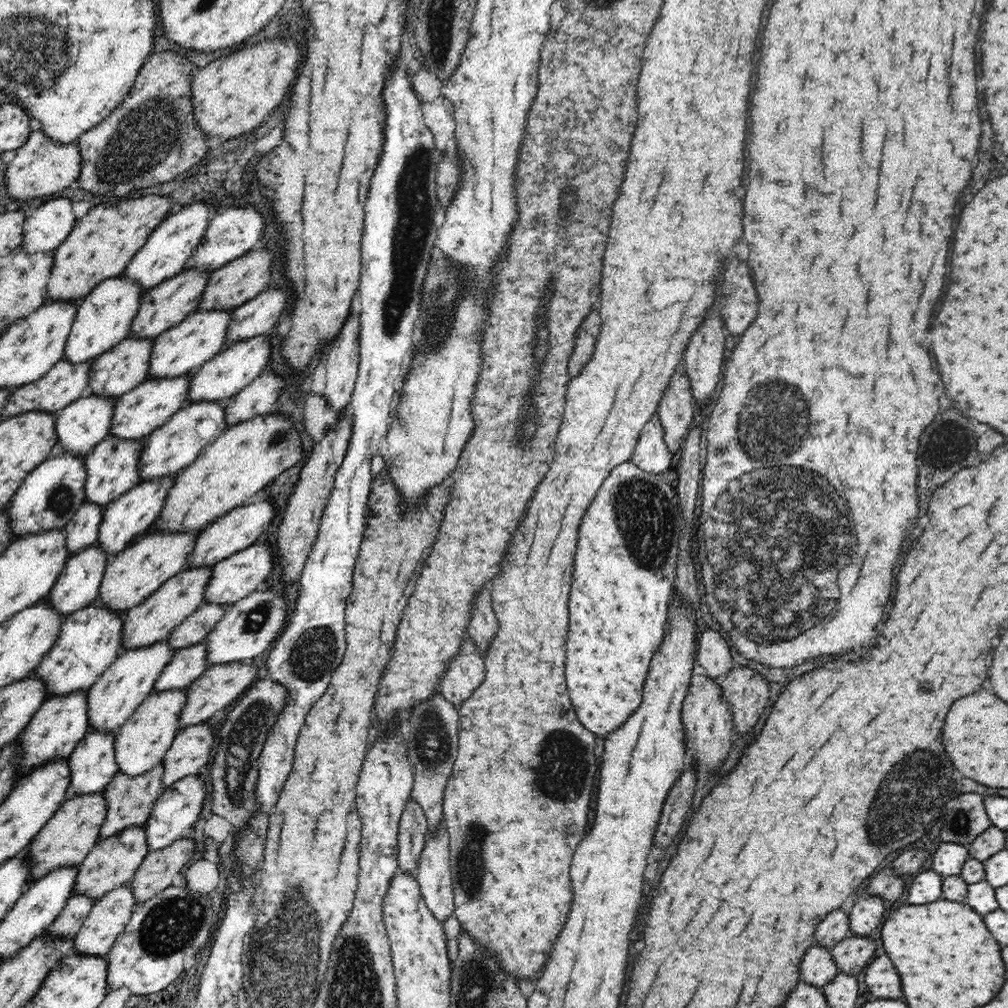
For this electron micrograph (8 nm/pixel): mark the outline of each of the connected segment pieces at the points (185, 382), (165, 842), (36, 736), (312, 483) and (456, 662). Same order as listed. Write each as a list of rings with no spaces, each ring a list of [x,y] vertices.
[[[186,372],[172,378],[149,378],[137,388],[117,400],[111,435],[125,440],[140,440],[160,428],[184,404],[188,403],[195,372]]]
[[[198,773],[185,776],[175,783],[166,786],[164,794],[156,800],[152,808],[152,814],[145,822],[149,852],[167,848],[168,845],[172,845],[178,838],[184,838],[190,825],[200,818],[200,814],[204,810],[206,796],[208,796],[206,782]]]
[[[88,690],[64,693],[63,695],[48,696],[34,714],[30,724],[24,728],[16,741],[22,747],[24,758],[20,760],[20,774],[18,779],[32,772],[36,767],[47,760],[68,757],[74,752],[74,748],[90,729],[88,723]]]
[[[352,409],[339,412],[336,424],[326,432],[326,436],[313,446],[313,451],[308,454],[302,467],[298,481],[290,492],[290,500],[284,512],[284,520],[279,526],[277,544],[280,556],[284,558],[285,567],[283,580],[294,580],[301,576],[312,545],[316,542],[320,528],[320,520],[325,512],[327,501],[332,494],[336,470],[342,466],[348,445],[351,444],[354,427],[354,413]]]
[[[466,638],[462,650],[452,660],[448,672],[439,684],[439,694],[454,708],[459,709],[485,678],[485,661],[479,656],[472,641]]]

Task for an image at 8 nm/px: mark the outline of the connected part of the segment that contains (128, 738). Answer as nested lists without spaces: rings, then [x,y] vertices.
[[[187,688],[156,690],[148,695],[133,715],[118,729],[114,749],[120,771],[138,776],[156,764],[164,761],[164,756],[176,738],[180,716],[188,704]]]

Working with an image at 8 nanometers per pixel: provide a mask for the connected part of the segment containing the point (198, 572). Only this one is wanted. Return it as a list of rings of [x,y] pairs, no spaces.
[[[200,565],[199,567],[183,568],[176,576],[172,576],[160,585],[150,596],[140,604],[126,611],[124,622],[123,650],[144,648],[154,644],[161,638],[168,637],[174,627],[184,622],[202,603],[212,580],[214,565]]]

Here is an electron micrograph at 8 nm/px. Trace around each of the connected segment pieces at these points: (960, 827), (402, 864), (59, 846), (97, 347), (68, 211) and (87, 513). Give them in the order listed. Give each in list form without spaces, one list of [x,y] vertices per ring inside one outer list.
[[[961,794],[946,804],[943,813],[941,843],[972,844],[993,825],[982,794]]]
[[[413,799],[400,816],[399,873],[414,876],[427,845],[429,826],[423,808]]]
[[[104,790],[91,793],[76,793],[67,798],[60,808],[46,821],[40,832],[30,844],[31,848],[31,880],[40,880],[48,872],[60,866],[79,866],[84,858],[99,842],[100,830],[106,822],[108,799]]]
[[[126,275],[103,280],[96,288],[93,288],[79,302],[78,316],[76,316],[72,332],[68,336],[64,360],[80,364],[86,360],[96,359],[121,340],[130,337],[132,324],[138,316],[138,310],[142,306],[142,298],[146,292],[147,290],[140,286],[140,283],[136,283]]]
[[[61,195],[53,197],[26,218],[21,248],[30,254],[50,252],[68,238],[76,222],[78,219],[72,198]]]
[[[86,502],[79,507],[70,522],[64,526],[64,533],[68,537],[68,551],[76,554],[87,546],[98,541],[98,532],[104,520],[105,506]]]

